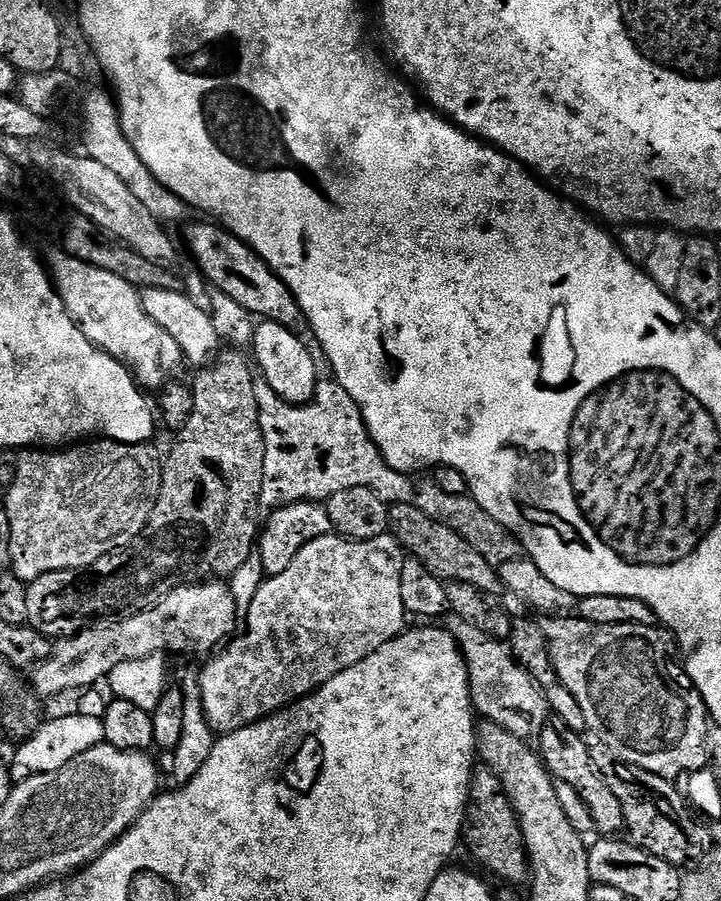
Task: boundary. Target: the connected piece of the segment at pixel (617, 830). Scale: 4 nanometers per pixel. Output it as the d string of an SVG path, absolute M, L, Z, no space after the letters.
M552 716L538 737L540 759L552 773L553 780L567 782L568 785L574 786L574 790L578 790L578 795L582 797L582 802L586 802L590 815L594 818L596 832L601 837L612 838L625 831L622 802L618 802L614 790L610 790L610 786L606 786L606 782L601 778L600 771L592 761L589 741L584 739L581 733L570 730L570 726L562 722L562 718Z

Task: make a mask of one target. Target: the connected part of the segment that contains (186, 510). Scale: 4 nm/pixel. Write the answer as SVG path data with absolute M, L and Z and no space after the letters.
M224 350L217 355L211 364L207 365L196 376L196 384L191 385L192 397L194 398L194 414L190 414L190 422L175 433L176 445L165 455L162 460L162 471L160 473L160 493L156 499L154 510L150 514L150 522L142 530L134 542L130 542L127 548L119 552L111 552L98 562L94 562L89 568L75 568L74 570L58 570L50 574L42 574L42 578L31 581L28 584L28 593L26 594L26 614L28 615L28 624L49 638L71 638L77 632L83 632L86 628L99 626L105 622L114 620L125 620L131 616L136 616L139 612L147 612L155 604L160 603L168 597L174 590L185 588L188 584L206 584L209 582L220 582L225 578L230 578L254 554L254 549L258 544L258 533L262 528L262 505L260 495L262 494L262 478L264 477L264 463L266 462L266 446L264 445L264 435L260 425L260 415L258 414L258 402L254 398L254 368L244 357L245 353L240 350Z

